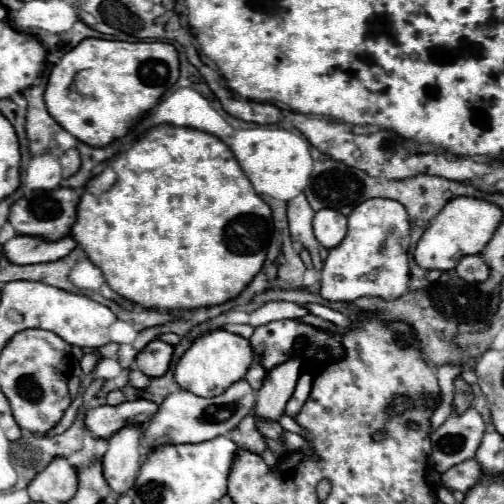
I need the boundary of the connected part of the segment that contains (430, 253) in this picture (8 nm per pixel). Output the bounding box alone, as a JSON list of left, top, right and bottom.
[414,198,502,270]

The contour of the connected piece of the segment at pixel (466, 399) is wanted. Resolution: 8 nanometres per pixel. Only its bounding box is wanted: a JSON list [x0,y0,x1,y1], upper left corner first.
[452,378,474,414]

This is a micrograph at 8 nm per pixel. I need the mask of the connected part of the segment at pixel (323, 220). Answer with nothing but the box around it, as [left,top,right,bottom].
[312,208,348,250]

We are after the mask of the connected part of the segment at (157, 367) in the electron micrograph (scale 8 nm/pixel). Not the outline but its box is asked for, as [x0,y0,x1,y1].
[136,340,174,378]

